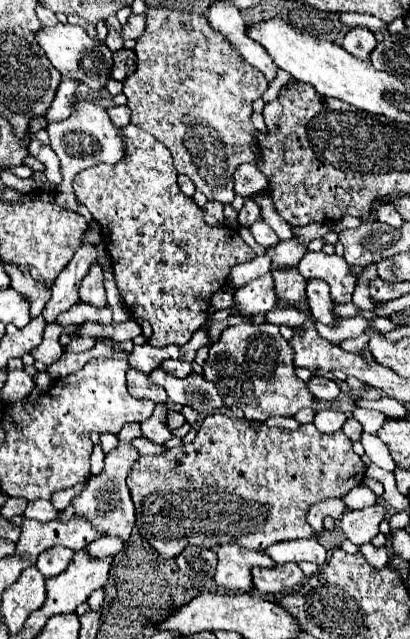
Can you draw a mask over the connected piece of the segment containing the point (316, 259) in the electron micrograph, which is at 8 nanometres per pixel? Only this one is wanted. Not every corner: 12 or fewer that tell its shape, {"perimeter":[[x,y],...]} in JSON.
{"perimeter":[[307,251],[305,279],[323,279],[335,303],[349,303],[357,277],[339,255]]}

